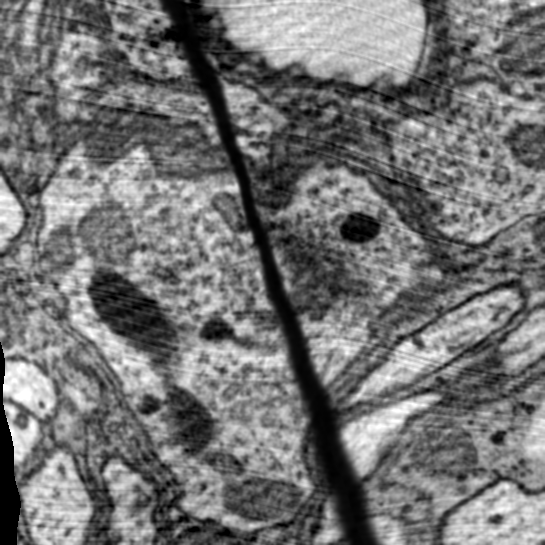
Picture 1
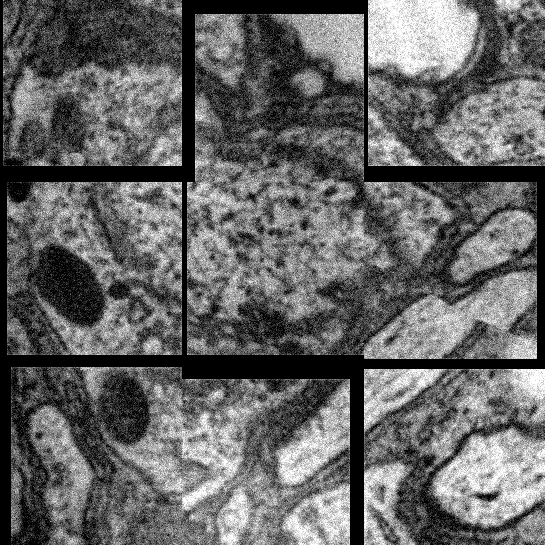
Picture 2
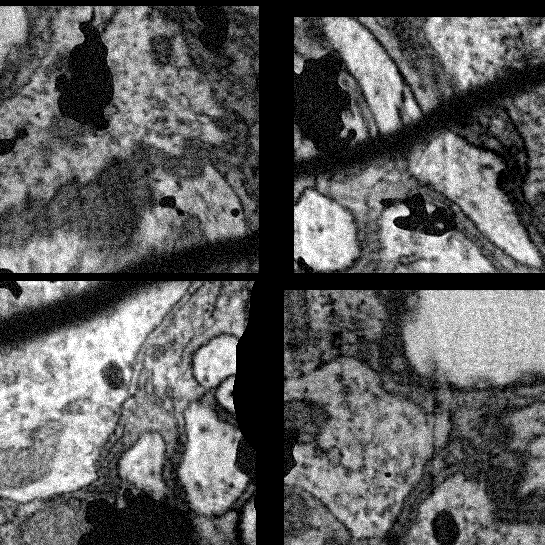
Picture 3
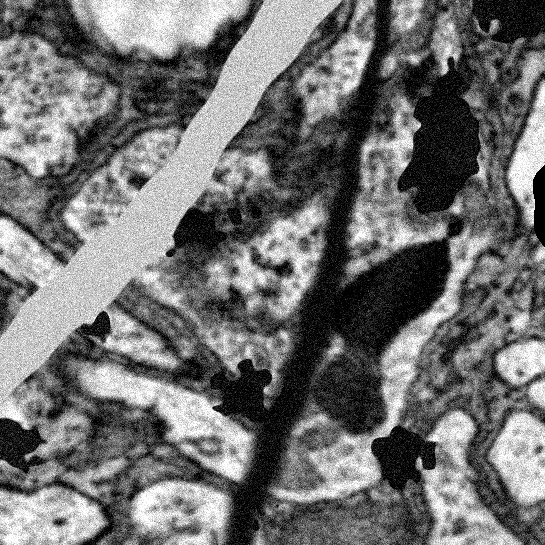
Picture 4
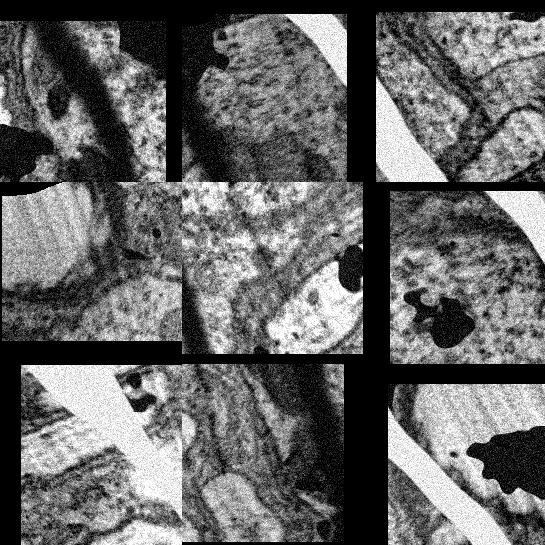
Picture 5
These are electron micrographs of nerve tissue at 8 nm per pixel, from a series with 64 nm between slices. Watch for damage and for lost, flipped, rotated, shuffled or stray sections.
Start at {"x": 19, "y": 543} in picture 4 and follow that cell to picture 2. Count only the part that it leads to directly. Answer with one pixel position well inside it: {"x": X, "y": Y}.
{"x": 489, "y": 484}

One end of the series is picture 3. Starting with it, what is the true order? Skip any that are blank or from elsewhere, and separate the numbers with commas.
3, 1, 4, 5, 2

